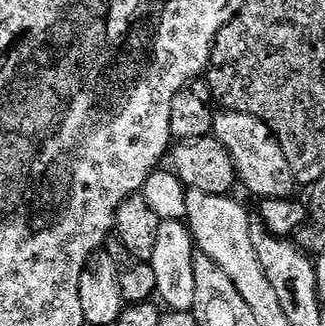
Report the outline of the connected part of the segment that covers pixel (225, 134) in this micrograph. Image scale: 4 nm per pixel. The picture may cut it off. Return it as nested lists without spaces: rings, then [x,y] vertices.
[[[221,111],[213,119],[212,136],[231,153],[236,167],[238,182],[253,195],[255,199],[289,199],[297,189],[291,165],[283,154],[278,139],[261,118],[238,111]]]

